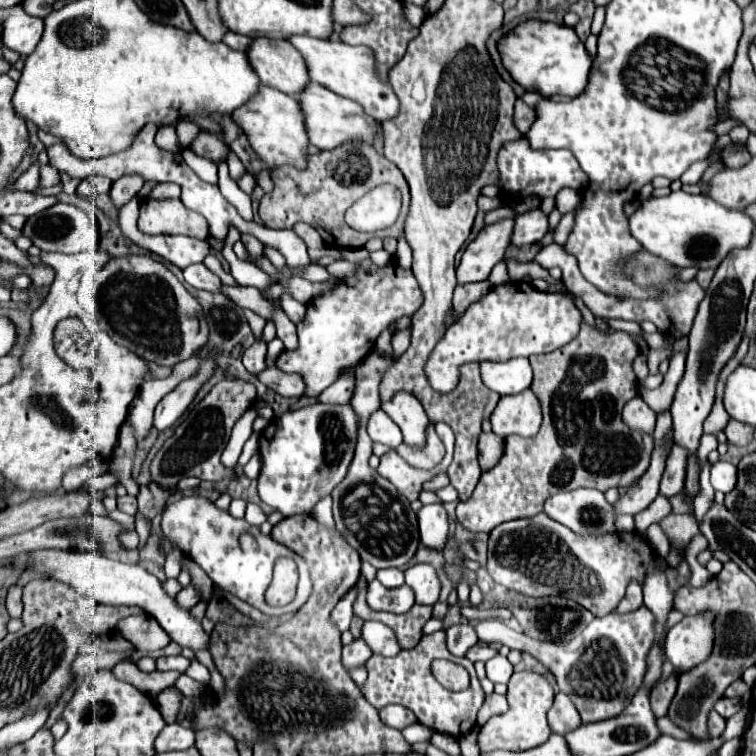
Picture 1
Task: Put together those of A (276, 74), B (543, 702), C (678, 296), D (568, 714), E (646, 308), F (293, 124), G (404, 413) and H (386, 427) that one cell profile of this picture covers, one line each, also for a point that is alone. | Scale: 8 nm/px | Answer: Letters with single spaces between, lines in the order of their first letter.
A
B
C E
D
F
G
H

